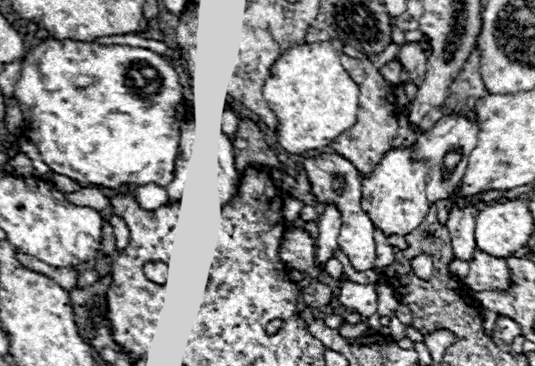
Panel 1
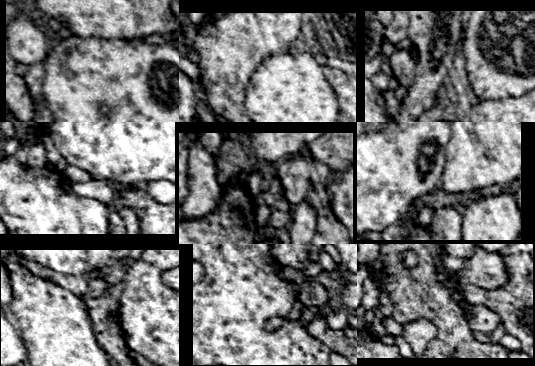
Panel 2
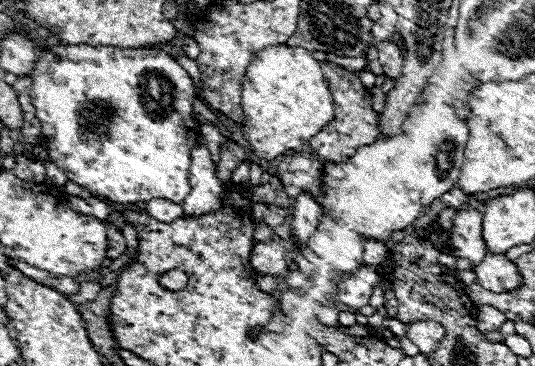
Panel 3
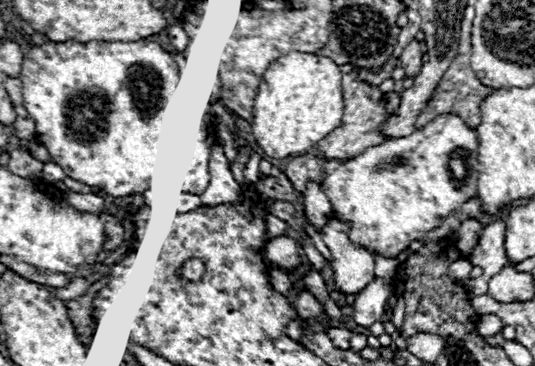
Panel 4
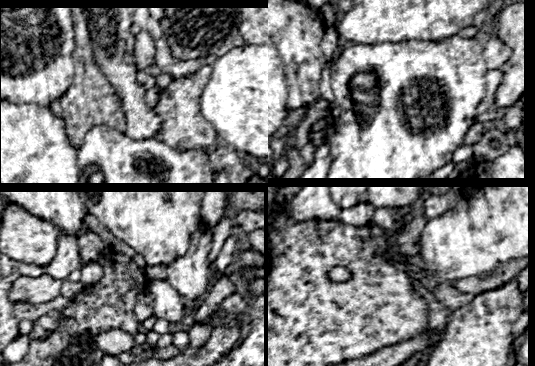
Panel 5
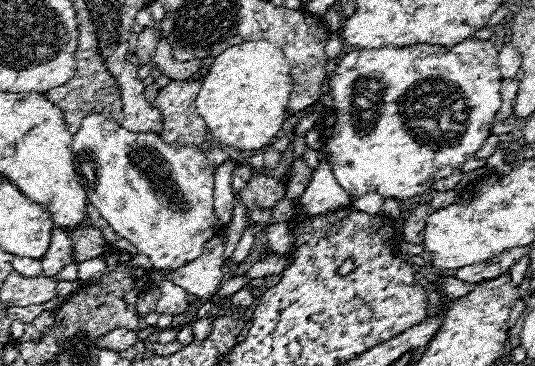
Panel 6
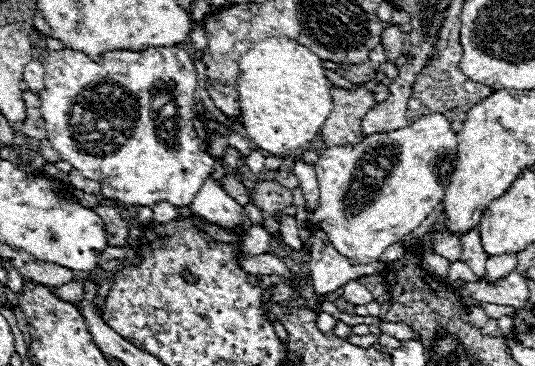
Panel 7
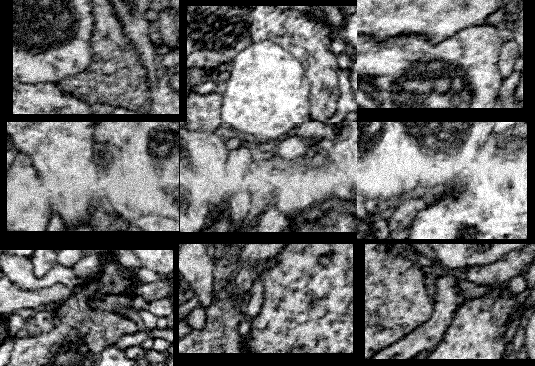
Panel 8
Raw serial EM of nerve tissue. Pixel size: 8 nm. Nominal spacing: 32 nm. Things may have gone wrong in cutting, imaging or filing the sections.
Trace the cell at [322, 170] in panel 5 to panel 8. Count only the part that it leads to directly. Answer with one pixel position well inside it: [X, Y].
[298, 195]

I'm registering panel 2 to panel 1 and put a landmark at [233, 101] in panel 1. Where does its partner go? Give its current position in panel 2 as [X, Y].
[216, 115]

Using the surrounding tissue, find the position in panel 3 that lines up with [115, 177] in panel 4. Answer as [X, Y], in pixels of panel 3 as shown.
[119, 186]

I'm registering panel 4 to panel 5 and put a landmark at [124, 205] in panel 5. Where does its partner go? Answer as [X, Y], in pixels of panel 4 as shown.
[423, 195]

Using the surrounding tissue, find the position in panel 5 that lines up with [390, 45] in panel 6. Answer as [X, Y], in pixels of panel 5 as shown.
[383, 42]

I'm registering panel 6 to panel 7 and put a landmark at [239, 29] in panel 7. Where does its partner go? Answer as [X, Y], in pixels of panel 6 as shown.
[293, 35]

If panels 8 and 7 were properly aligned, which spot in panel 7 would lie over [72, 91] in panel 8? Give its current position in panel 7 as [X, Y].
[482, 98]

